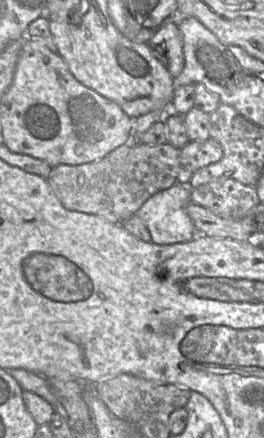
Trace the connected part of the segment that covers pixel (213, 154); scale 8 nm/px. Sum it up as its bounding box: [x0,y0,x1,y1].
[177,138,223,182]

